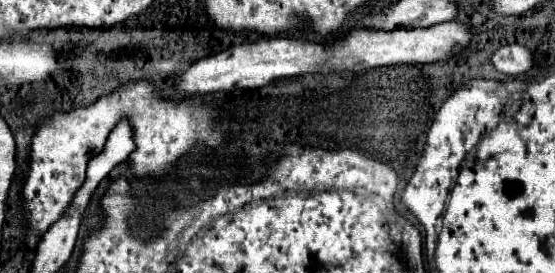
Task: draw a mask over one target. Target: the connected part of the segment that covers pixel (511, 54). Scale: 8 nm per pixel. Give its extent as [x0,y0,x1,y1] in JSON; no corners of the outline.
[491,45,533,77]

